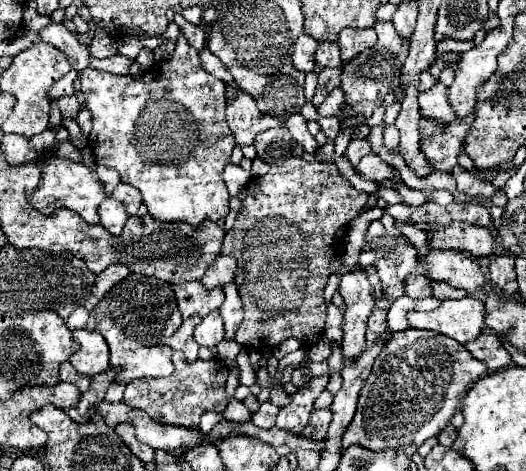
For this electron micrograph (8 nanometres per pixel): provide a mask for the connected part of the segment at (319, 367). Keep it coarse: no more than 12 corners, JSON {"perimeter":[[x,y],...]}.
{"perimeter":[[328,360],[302,361],[299,366],[308,368],[313,377],[329,374]]}

